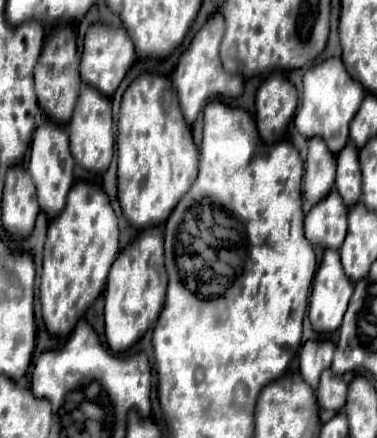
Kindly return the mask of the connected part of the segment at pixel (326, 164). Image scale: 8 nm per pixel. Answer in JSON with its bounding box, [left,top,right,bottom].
[304,138,336,206]

